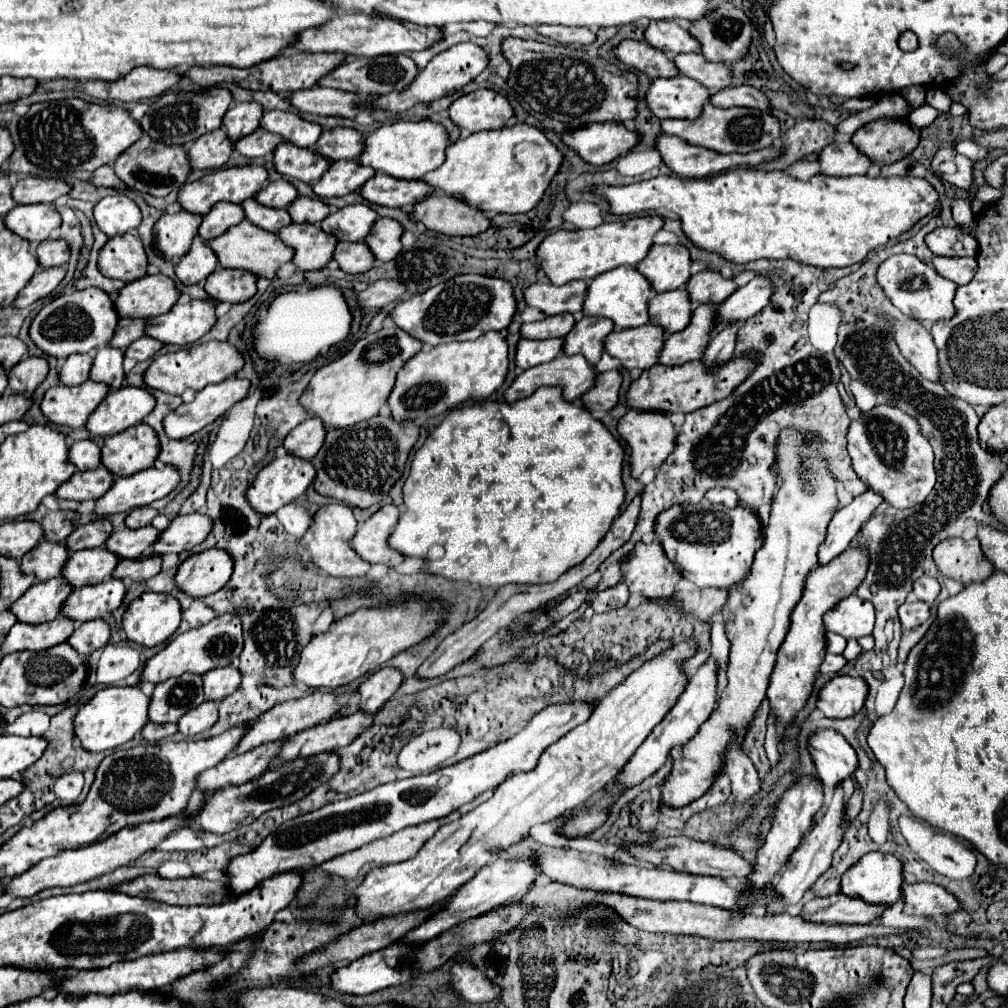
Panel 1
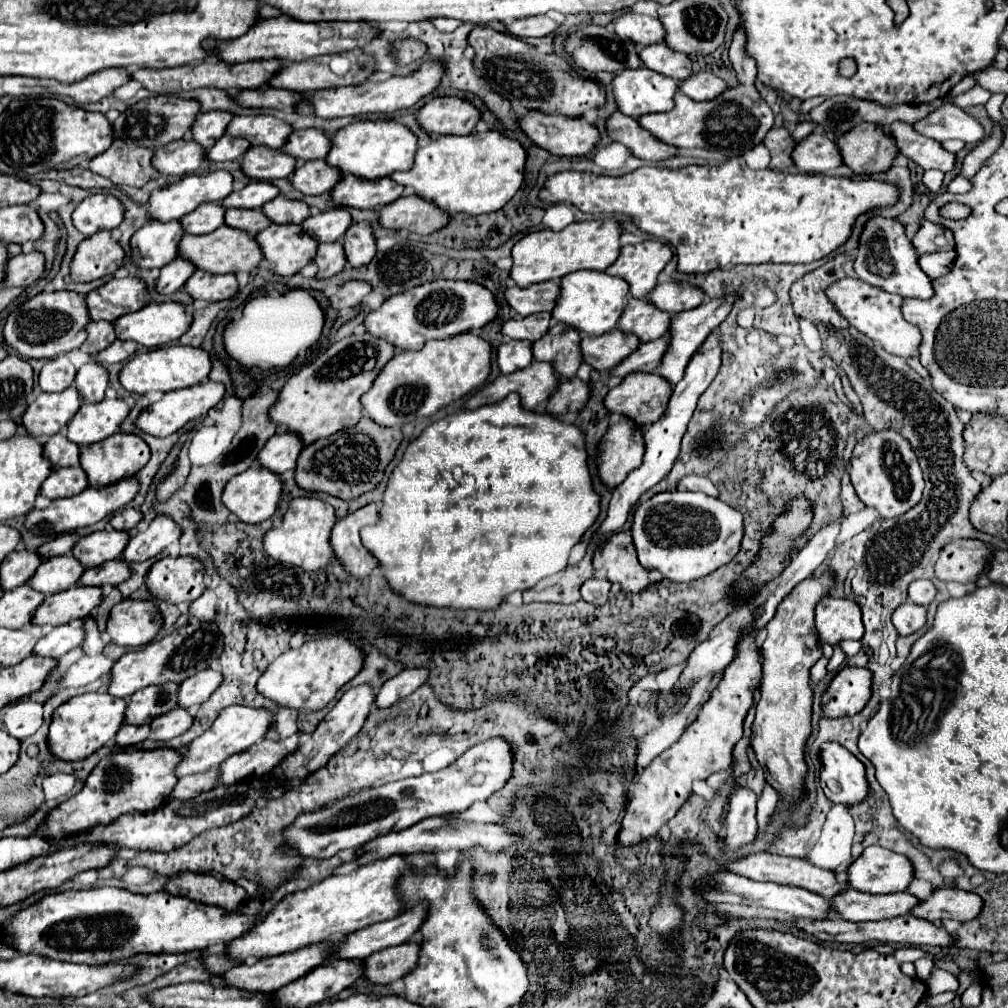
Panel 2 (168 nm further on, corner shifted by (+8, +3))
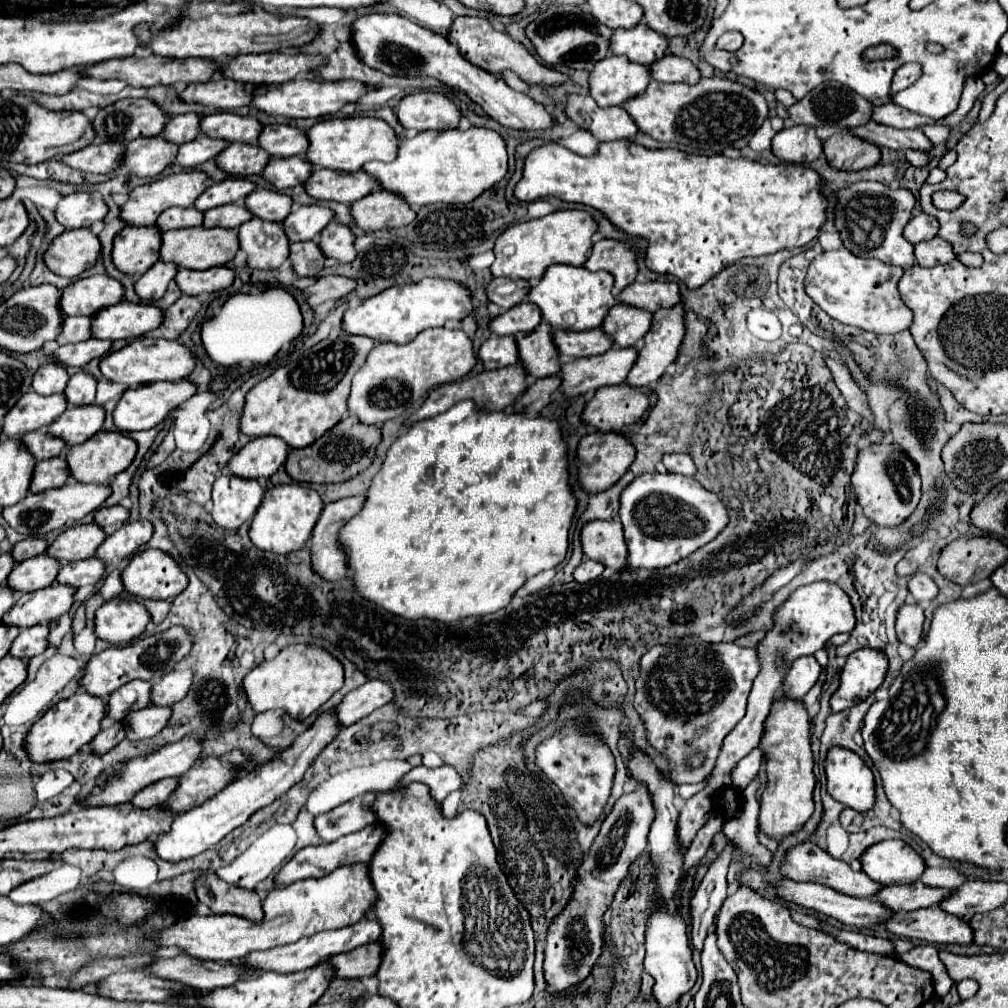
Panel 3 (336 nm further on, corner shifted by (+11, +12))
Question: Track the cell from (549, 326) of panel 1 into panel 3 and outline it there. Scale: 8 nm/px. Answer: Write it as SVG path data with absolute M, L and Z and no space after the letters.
M521 302L489 322L489 330L497 336L529 332L541 322L541 312L531 302Z

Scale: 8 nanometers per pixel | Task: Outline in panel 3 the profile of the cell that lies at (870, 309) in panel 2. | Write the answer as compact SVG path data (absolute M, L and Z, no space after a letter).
M839 248L817 254L809 264L803 284L807 296L831 318L875 334L897 334L907 330L913 320L913 312L901 300L897 290L901 276L903 270L899 266L885 264L877 258L861 258L847 248Z

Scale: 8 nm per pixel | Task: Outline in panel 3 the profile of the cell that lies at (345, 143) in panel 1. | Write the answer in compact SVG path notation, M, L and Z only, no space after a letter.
M273 124L273 126L263 126L259 134L259 146L269 152L271 156L301 156L305 154L305 132L287 126L287 124Z

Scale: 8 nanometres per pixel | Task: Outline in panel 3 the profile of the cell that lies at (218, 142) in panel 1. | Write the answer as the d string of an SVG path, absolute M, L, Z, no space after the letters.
M159 136L137 138L125 144L125 152L121 156L121 168L125 166L131 174L139 178L153 178L161 174L165 166L173 164L173 154L177 154L177 146L161 142Z

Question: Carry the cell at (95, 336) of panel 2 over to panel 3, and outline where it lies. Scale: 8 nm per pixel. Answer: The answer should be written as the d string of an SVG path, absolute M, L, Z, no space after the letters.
M63 314L63 324L61 324L61 338L57 338L59 344L75 344L89 340L89 326L91 318L69 318Z

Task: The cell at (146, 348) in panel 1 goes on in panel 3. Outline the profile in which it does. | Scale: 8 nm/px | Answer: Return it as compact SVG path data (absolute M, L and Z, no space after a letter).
M89 338L89 340L85 340L85 342L59 346L59 348L53 352L53 358L55 358L59 364L63 364L63 366L83 368L89 360L107 354L109 348L111 348L111 342L101 342L101 340L97 340L97 338Z

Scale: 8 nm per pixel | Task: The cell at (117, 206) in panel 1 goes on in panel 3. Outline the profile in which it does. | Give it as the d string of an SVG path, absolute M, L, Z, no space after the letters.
M73 192L61 198L55 208L55 218L67 230L89 228L93 222L103 220L107 206L101 198L91 198L89 192Z

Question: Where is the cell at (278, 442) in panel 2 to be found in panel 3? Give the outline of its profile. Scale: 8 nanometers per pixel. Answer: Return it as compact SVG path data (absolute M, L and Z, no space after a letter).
M253 438L227 464L239 478L269 478L285 462L289 446L281 438Z

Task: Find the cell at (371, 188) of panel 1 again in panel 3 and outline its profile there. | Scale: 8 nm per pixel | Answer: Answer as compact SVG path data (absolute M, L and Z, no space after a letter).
M313 170L305 182L305 190L315 200L335 200L341 204L353 204L371 190L377 190L377 182L363 170L357 174L341 174L333 170Z

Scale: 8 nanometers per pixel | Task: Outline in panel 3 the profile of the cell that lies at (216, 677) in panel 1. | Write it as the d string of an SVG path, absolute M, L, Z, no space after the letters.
M173 670L165 674L159 682L151 686L151 704L173 706L189 692L191 680L193 680L193 674L189 674L189 670Z

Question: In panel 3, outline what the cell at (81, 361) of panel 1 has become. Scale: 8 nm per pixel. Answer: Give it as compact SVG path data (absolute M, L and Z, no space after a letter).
M49 362L41 366L35 376L33 376L33 390L41 396L51 396L51 394L61 394L67 386L69 374L65 372L63 366L57 366L55 362Z

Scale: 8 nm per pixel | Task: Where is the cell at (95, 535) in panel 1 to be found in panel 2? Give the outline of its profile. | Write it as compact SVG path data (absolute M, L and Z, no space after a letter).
M64 533L48 543L44 543L40 549L38 549L38 555L44 559L48 557L54 557L54 555L68 555L72 551L72 547L76 545L76 535L74 533Z

